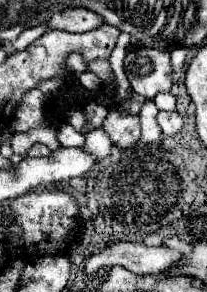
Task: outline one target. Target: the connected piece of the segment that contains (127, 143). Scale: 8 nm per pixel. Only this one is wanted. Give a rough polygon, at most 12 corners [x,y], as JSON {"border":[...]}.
{"border":[[110,109],[102,127],[120,149],[140,139],[140,117]]}

